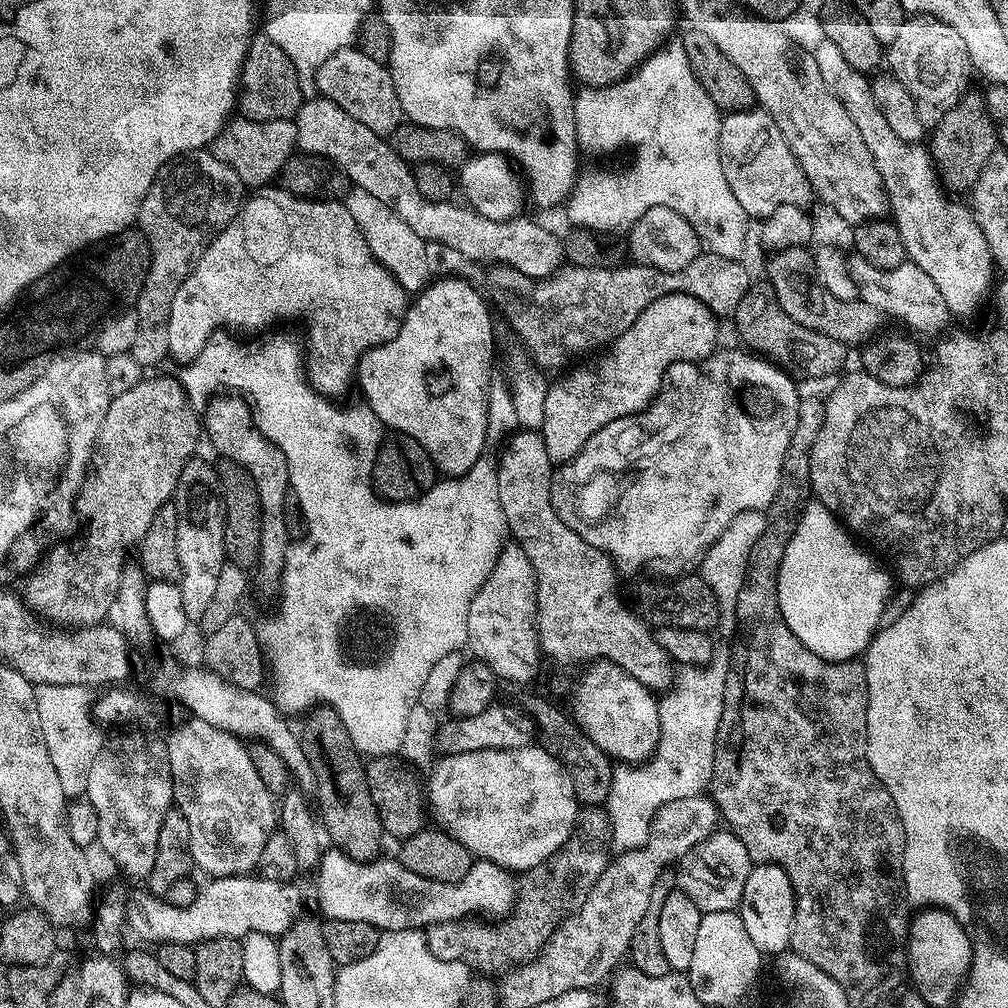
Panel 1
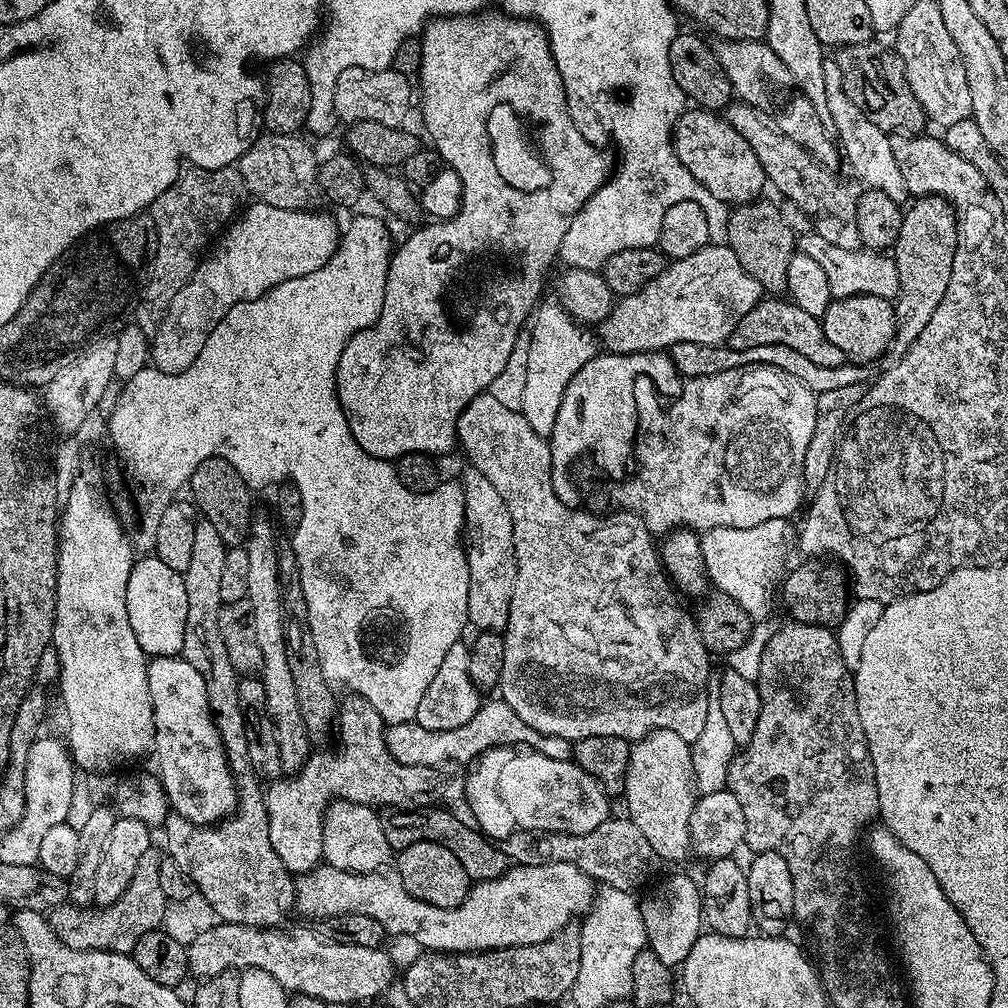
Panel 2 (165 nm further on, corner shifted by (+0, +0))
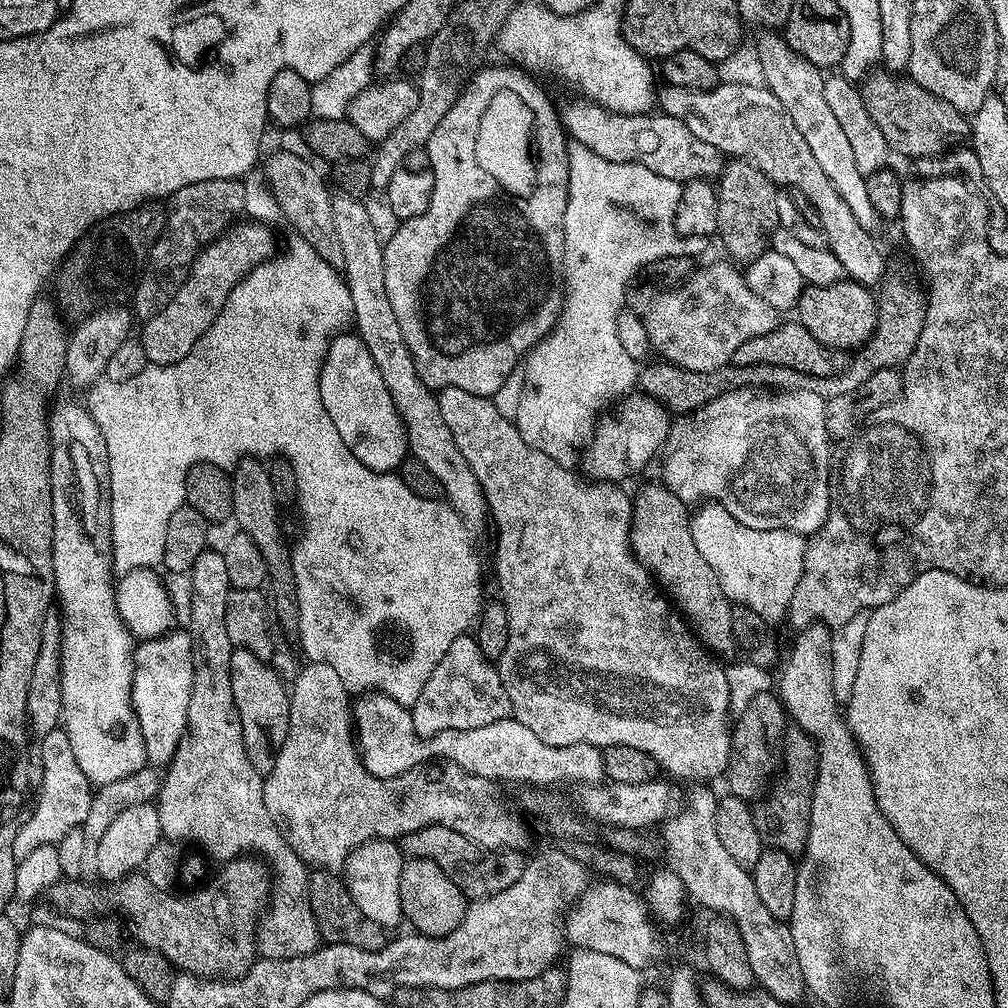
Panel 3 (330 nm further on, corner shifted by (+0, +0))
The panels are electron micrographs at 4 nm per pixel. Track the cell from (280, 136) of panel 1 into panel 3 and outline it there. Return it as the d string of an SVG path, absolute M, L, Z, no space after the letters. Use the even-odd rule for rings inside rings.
M276 152L268 160L266 179L280 208L280 216L292 223L291 231L310 242L310 246L314 246L316 253L329 267L343 269L342 242L338 242L338 234L334 231L334 218L330 215L330 188L324 185L324 180L316 173L315 166L290 152Z

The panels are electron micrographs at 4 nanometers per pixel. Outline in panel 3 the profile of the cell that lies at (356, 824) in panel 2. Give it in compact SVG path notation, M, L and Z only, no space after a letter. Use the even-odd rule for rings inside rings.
M380 840L377 844L356 849L345 864L344 881L354 902L366 918L385 930L391 930L404 920L401 910L401 872L405 859L403 849L395 841Z

